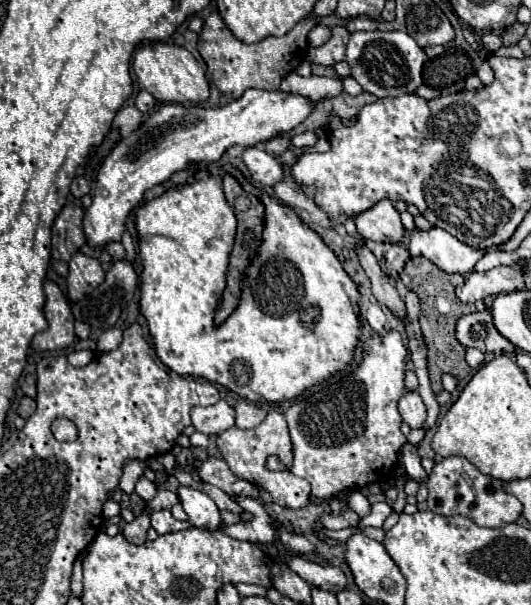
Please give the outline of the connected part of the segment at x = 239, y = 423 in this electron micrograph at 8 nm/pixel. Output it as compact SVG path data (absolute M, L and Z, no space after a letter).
M240 399L240 401L234 403L234 413L236 413L236 427L240 427L240 429L254 429L266 417L264 407L250 403L246 399Z

